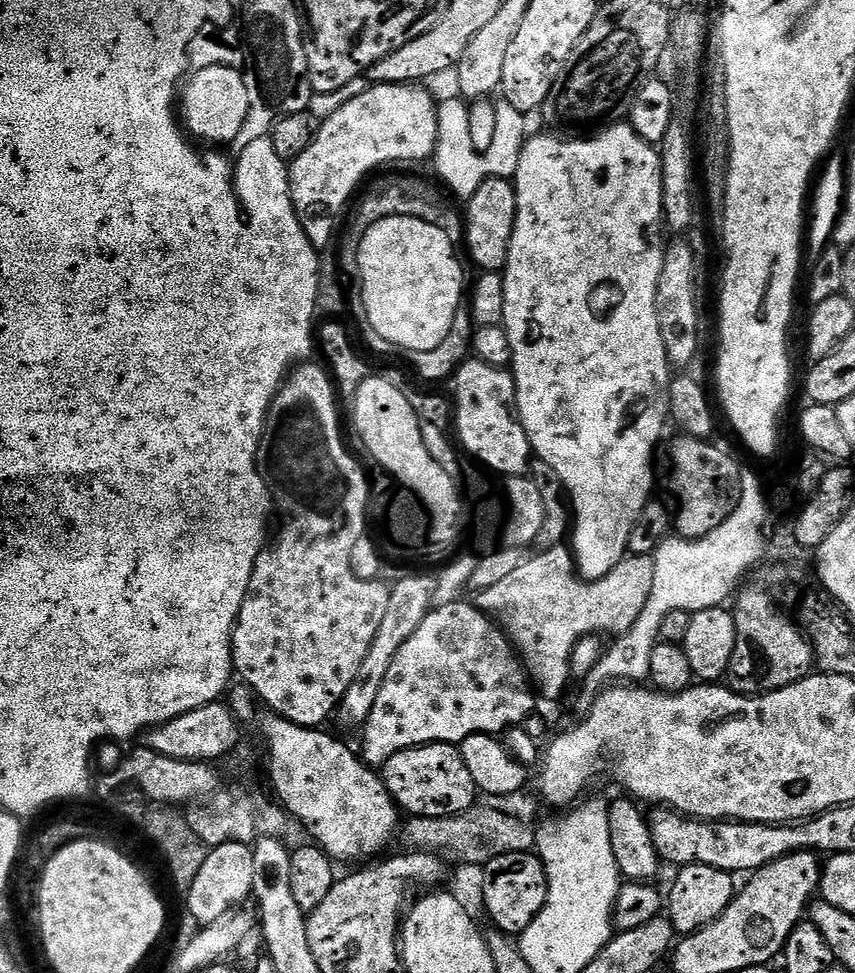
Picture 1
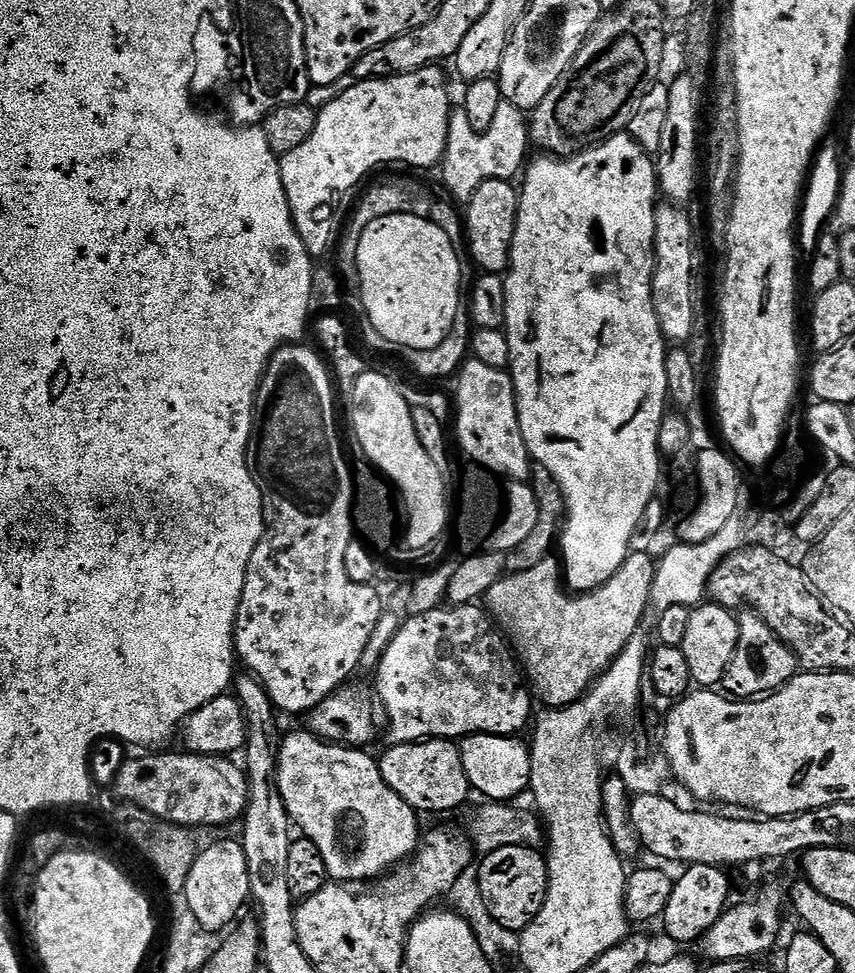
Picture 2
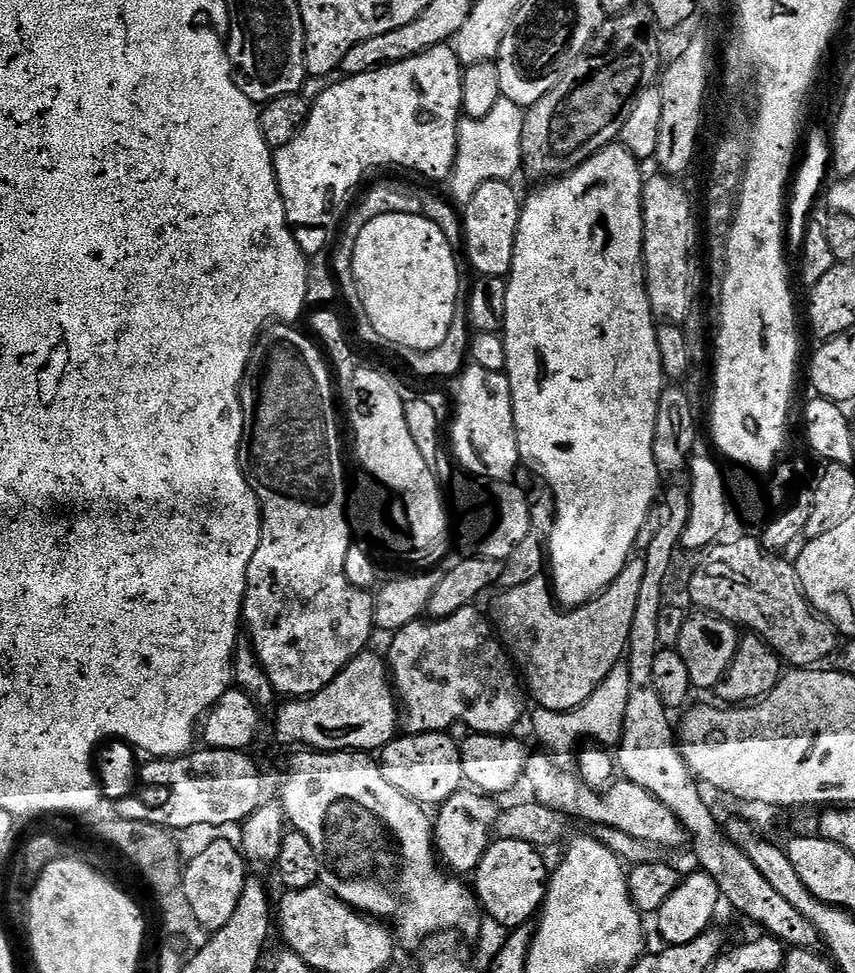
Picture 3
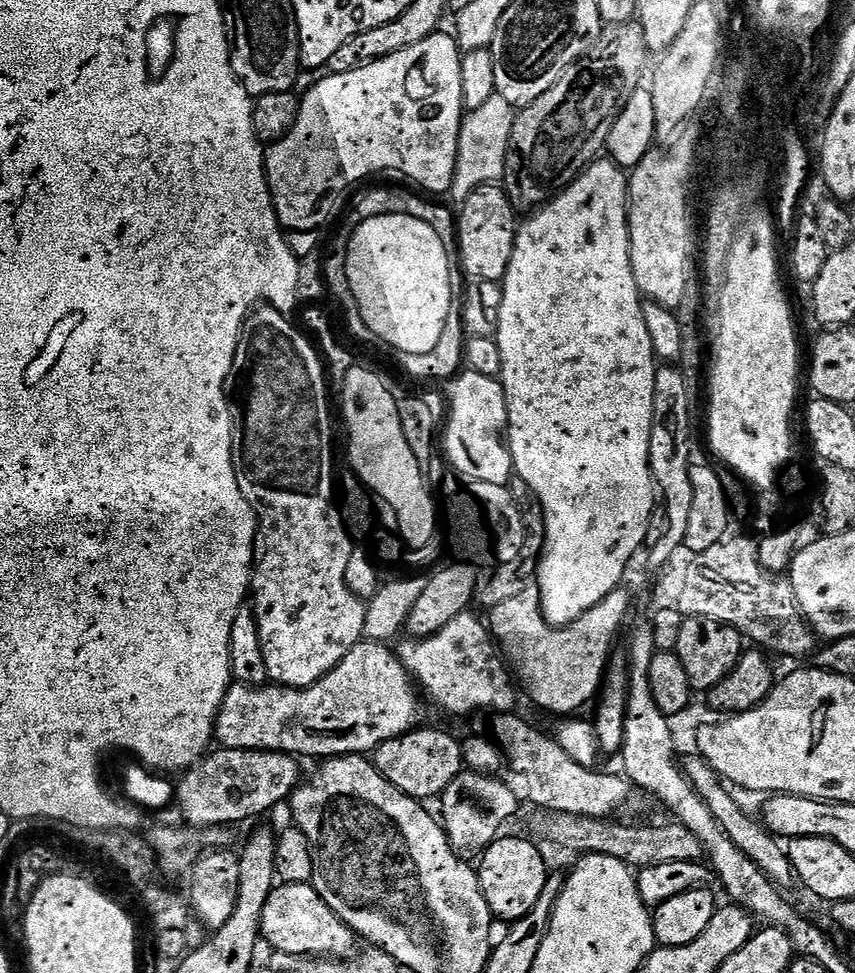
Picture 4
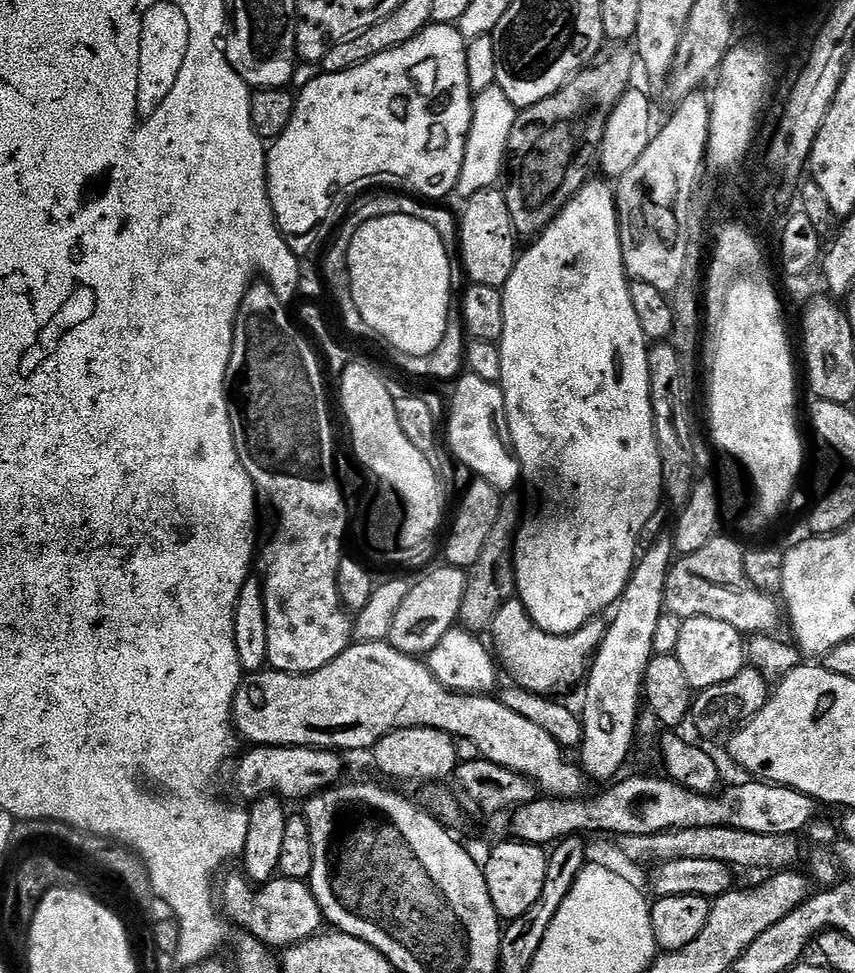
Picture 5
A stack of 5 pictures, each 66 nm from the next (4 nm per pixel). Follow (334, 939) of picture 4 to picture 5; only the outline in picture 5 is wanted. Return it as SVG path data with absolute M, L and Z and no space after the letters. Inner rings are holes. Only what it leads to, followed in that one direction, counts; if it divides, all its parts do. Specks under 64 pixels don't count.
M273 878L257 890L251 883L241 883L228 904L226 916L233 925L244 924L244 932L269 949L285 950L310 939L321 931L325 919L311 887L303 880Z

